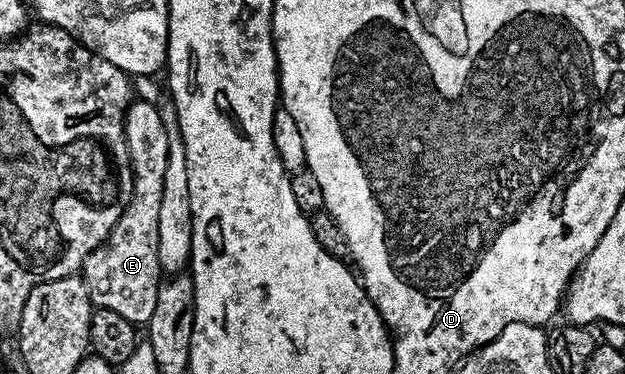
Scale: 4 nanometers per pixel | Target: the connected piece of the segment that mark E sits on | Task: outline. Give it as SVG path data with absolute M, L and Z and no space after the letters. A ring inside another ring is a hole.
M133 101L124 114L124 135L132 161L132 199L114 224L107 242L86 256L82 277L93 307L118 312L118 316L126 316L126 320L137 324L147 324L162 281L158 260L158 208L166 160L170 156L170 140L162 124L159 105L155 101Z

